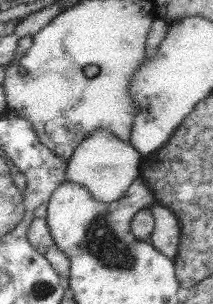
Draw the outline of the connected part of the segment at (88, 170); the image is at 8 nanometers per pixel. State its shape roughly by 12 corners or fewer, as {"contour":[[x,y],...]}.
{"contour":[[104,129],[67,159],[66,181],[110,203],[139,175],[141,156]]}

